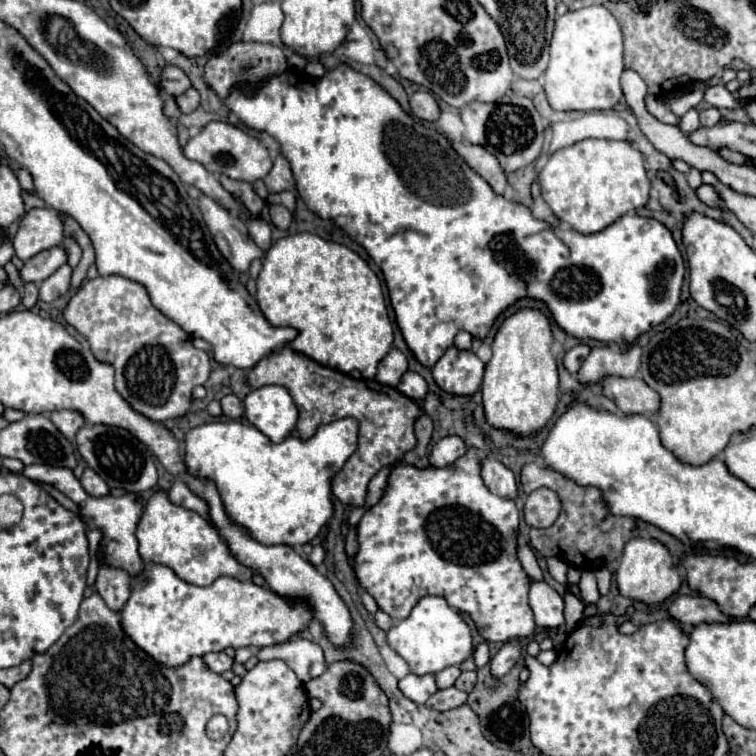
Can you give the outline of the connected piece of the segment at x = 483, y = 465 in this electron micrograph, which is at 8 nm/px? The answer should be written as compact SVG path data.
M484 456L480 460L480 470L482 470L482 480L490 492L502 498L516 498L516 490L518 490L516 478L512 470L508 470L500 460L492 456Z

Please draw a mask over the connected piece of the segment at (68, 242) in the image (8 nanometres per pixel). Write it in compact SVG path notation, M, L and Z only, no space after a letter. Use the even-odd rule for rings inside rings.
M66 238L66 240L64 240L64 248L66 248L66 252L68 252L68 264L70 264L72 268L76 268L78 262L80 262L80 258L82 258L80 246L78 246L72 238Z

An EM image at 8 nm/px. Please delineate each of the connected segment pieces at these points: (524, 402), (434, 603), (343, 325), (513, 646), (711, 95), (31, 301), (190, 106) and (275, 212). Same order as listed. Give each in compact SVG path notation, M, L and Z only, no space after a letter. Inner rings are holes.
M520 308L496 330L492 358L486 364L482 382L482 398L486 420L494 428L532 434L552 418L559 401L559 378L552 354L550 320L540 310Z
M426 596L422 598L410 612L408 618L400 620L392 630L386 634L388 646L400 654L406 664L410 666L412 674L436 674L448 666L462 664L468 656L472 656L472 632L464 622L462 614L448 606L440 596Z
M290 234L276 240L264 256L262 270L256 278L256 300L264 316L274 326L294 326L300 334L290 344L292 350L344 374L358 370L364 378L376 376L376 366L392 348L392 324L388 318L384 294L378 276L350 248L326 242L316 234Z
M508 642L508 644L504 644L504 646L498 650L498 654L490 660L490 676L492 676L492 678L502 678L502 676L506 676L506 674L510 672L510 668L518 662L520 654L522 654L522 648L520 648L518 642Z
M722 84L720 86L712 86L712 88L706 90L704 104L706 106L714 106L714 108L728 108L728 110L742 108L742 102L734 94L730 94Z
M24 284L24 296L22 296L22 304L26 306L26 308L32 308L34 304L36 304L36 300L38 300L38 286L36 284Z
M188 88L182 96L176 96L176 104L178 104L180 112L184 112L184 114L196 110L198 104L200 104L200 94L198 94L198 90L196 90L196 88Z
M280 204L270 206L270 218L272 218L272 222L274 222L280 230L286 230L286 228L290 226L290 222L292 222L290 210L288 210L286 206L280 206Z

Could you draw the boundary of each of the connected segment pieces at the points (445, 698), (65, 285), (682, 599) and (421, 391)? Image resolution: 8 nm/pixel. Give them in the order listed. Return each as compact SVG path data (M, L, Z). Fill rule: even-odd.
M446 688L446 690L438 690L436 694L432 694L432 698L428 698L428 706L438 710L438 712L446 712L446 710L452 710L452 708L458 708L466 702L468 694L458 690L458 688Z
M64 264L50 278L46 278L40 284L40 300L54 302L56 298L64 296L68 292L68 288L70 288L70 266Z
M680 594L672 600L668 614L682 622L682 624L700 624L700 622L728 622L728 616L724 616L716 602L712 602L710 598L704 596L696 596L696 594Z
M410 370L404 372L404 376L396 388L408 398L424 398L428 392L426 380L418 372L410 372Z

